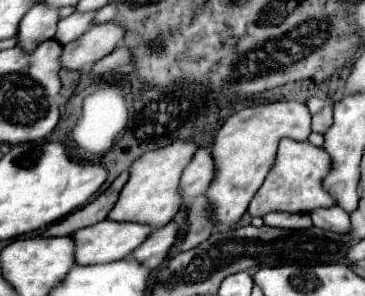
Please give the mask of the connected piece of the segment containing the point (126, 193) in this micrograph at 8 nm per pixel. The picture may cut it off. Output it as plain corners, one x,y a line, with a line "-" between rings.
175,141
173,145
167,145
163,149
155,149
151,153
141,155
129,169
129,181
119,193
119,199
115,207
109,211
107,219
109,221
133,221
141,225
149,225
151,229
159,229
167,225
177,209
181,207
181,197
177,195
179,187
179,177
187,161
195,155
197,145
187,143
187,141

